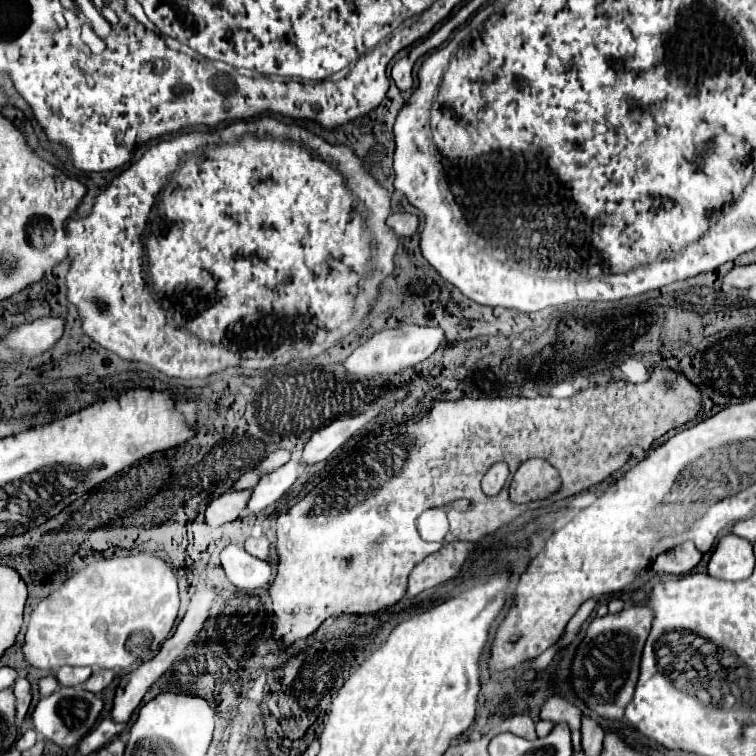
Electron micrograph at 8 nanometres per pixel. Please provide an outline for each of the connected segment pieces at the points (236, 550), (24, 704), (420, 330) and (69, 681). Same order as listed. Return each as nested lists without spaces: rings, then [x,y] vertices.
[[[229,545],[221,553],[221,565],[229,581],[241,591],[253,591],[269,587],[271,583],[271,565],[249,555],[237,545]]]
[[[17,677],[15,685],[15,697],[17,697],[17,719],[23,721],[27,711],[29,711],[29,705],[31,705],[31,687],[29,687],[29,681],[23,679],[23,677]]]
[[[419,325],[395,327],[395,329],[375,333],[367,343],[357,347],[341,365],[357,381],[373,381],[377,377],[387,381],[399,371],[425,361],[439,347],[441,341],[443,341],[443,331],[437,327],[419,327]]]
[[[65,665],[57,671],[55,679],[59,681],[61,687],[75,687],[75,685],[87,681],[91,673],[93,673],[93,669],[87,669],[87,667],[69,667],[69,665]]]

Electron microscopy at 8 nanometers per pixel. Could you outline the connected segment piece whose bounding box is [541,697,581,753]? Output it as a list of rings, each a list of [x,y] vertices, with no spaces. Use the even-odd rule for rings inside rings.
[[[551,697],[543,707],[541,707],[541,719],[551,721],[553,725],[557,723],[567,723],[571,729],[571,739],[573,739],[573,749],[579,753],[581,751],[581,711],[571,705],[569,701],[561,697]]]

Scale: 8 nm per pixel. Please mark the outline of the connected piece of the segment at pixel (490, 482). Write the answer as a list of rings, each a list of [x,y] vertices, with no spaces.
[[[495,463],[489,473],[483,477],[483,491],[487,495],[497,495],[501,491],[501,487],[507,483],[507,477],[509,477],[509,469],[505,463]]]

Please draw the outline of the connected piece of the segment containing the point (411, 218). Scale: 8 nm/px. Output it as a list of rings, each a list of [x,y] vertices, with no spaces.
[[[393,213],[387,219],[387,225],[399,235],[399,237],[409,237],[417,231],[419,227],[419,217],[413,213]]]

